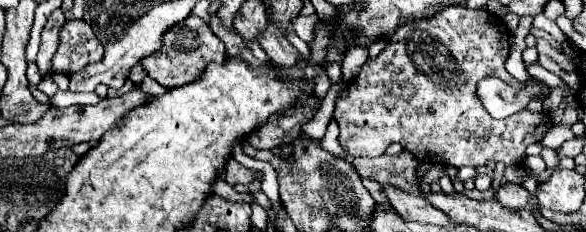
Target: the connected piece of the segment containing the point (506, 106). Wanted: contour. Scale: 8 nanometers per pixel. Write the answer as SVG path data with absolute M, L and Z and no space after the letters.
M487 76L477 84L477 96L481 98L485 110L493 118L507 118L523 108L527 108L529 100L539 98L541 88L549 88L545 82L537 78L529 78L521 90L509 86L497 76Z

